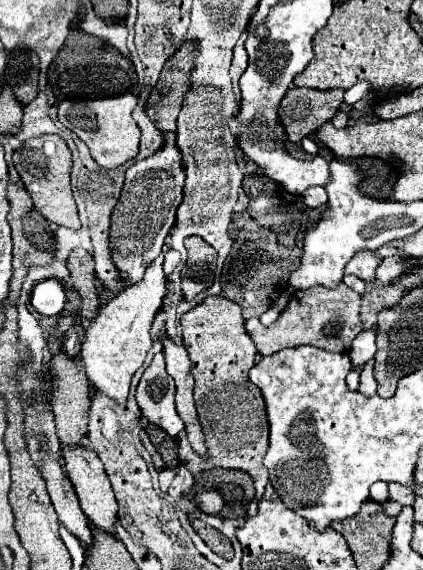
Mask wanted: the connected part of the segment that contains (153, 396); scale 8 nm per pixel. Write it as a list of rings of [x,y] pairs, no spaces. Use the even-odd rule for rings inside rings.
[[[157,353],[153,363],[145,369],[135,397],[141,415],[149,423],[161,427],[169,437],[177,437],[179,431],[185,429],[181,417],[175,411],[175,383],[165,371],[163,353]]]

